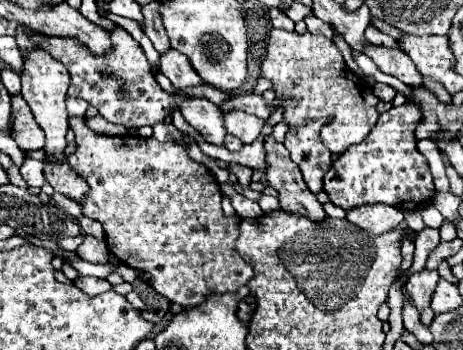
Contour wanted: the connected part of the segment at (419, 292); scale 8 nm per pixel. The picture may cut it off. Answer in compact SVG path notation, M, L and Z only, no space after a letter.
M426 268L420 272L414 272L408 278L408 294L412 296L412 302L416 302L416 308L420 310L420 320L426 326L430 326L434 320L430 300L432 300L432 294L436 290L438 280L440 280L438 270L426 270Z

